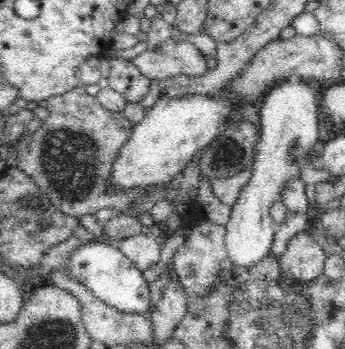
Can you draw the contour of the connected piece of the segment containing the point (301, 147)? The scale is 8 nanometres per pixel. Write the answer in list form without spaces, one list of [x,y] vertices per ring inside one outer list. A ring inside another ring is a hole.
[[[304,81],[280,82],[276,84],[264,96],[264,102],[260,111],[260,139],[255,147],[255,157],[252,163],[252,178],[241,188],[236,202],[232,205],[229,223],[225,226],[225,249],[228,250],[227,265],[234,265],[248,269],[258,263],[265,255],[270,254],[275,231],[273,220],[270,216],[270,205],[274,201],[283,199],[284,189],[301,179],[302,169],[312,165],[311,157],[320,131],[318,129],[321,102],[316,97],[316,89],[310,87]]]

